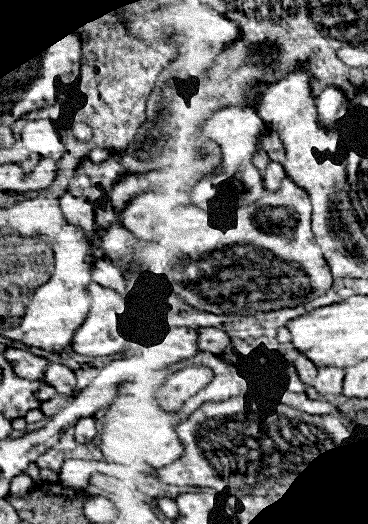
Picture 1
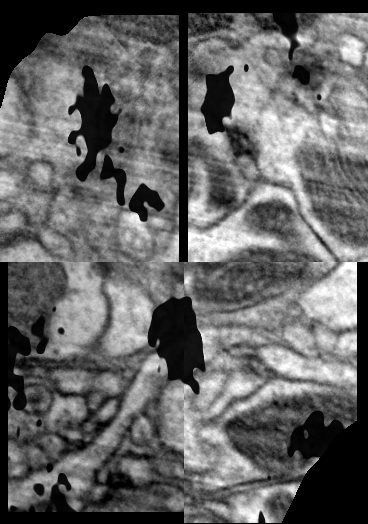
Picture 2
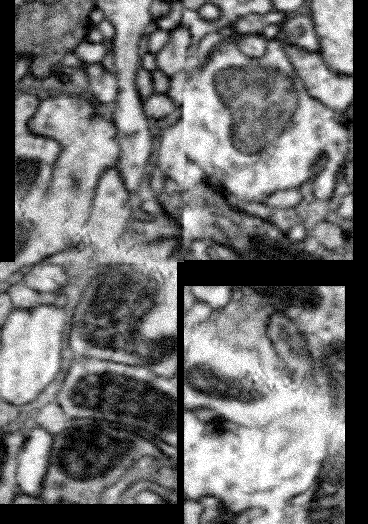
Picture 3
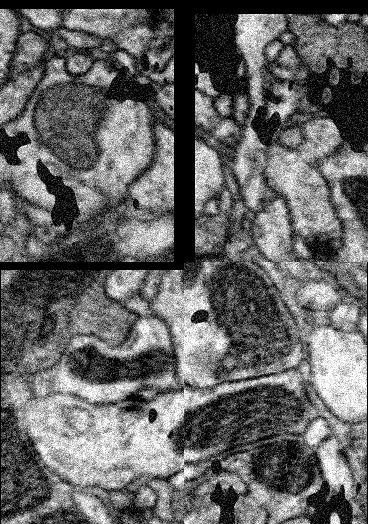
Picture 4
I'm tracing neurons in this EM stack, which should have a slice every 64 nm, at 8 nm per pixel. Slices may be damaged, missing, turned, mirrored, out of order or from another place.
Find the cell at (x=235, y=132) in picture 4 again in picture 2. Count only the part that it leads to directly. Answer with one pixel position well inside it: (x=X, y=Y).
(x=110, y=383)

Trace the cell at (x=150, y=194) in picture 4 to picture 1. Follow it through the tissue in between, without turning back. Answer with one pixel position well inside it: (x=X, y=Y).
(x=105, y=330)

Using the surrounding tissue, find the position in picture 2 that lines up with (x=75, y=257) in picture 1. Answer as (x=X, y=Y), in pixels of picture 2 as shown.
(x=83, y=264)

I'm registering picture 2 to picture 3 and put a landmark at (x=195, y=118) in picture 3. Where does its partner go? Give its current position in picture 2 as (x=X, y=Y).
(x=74, y=327)

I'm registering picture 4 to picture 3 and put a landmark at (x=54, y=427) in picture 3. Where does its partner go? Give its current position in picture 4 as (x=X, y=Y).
(x=315, y=442)

